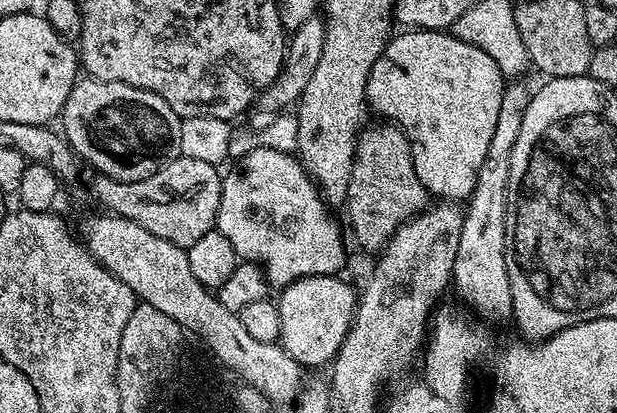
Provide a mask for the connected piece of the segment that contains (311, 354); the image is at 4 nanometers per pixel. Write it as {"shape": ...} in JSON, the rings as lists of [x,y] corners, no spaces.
{"shape":[[[338,274],[310,275],[278,292],[281,313],[279,343],[304,369],[330,364],[347,336],[357,310],[357,291]]]}

